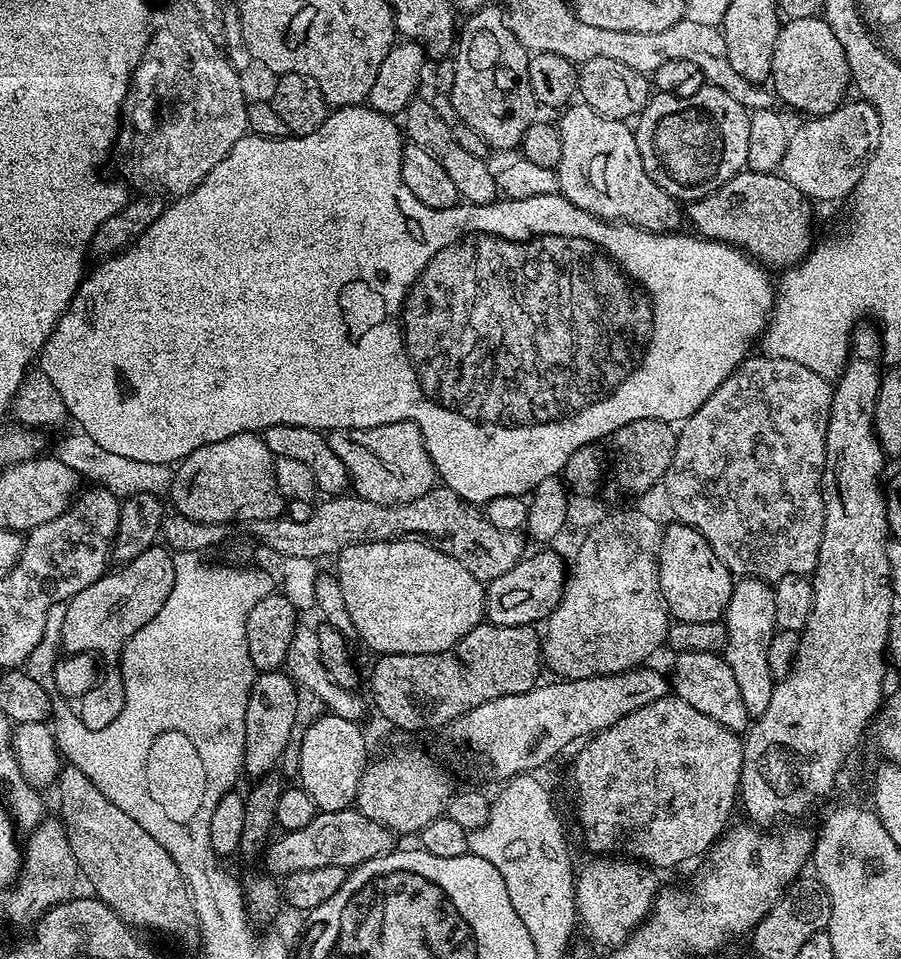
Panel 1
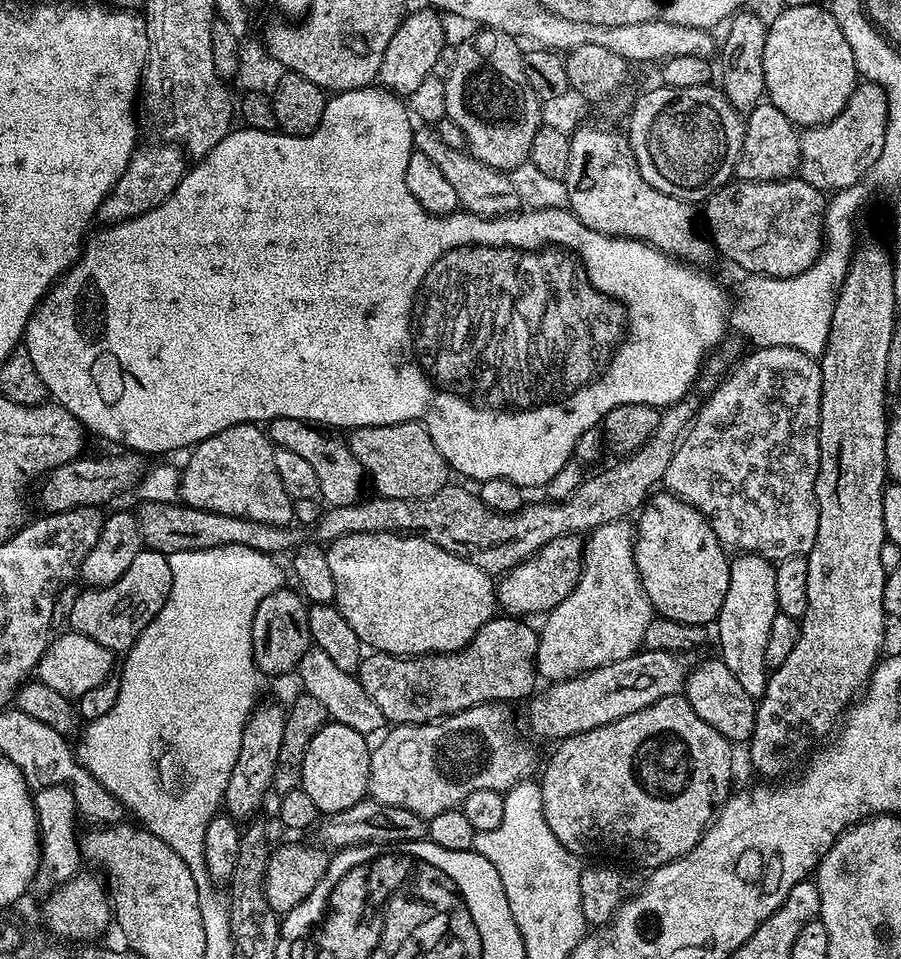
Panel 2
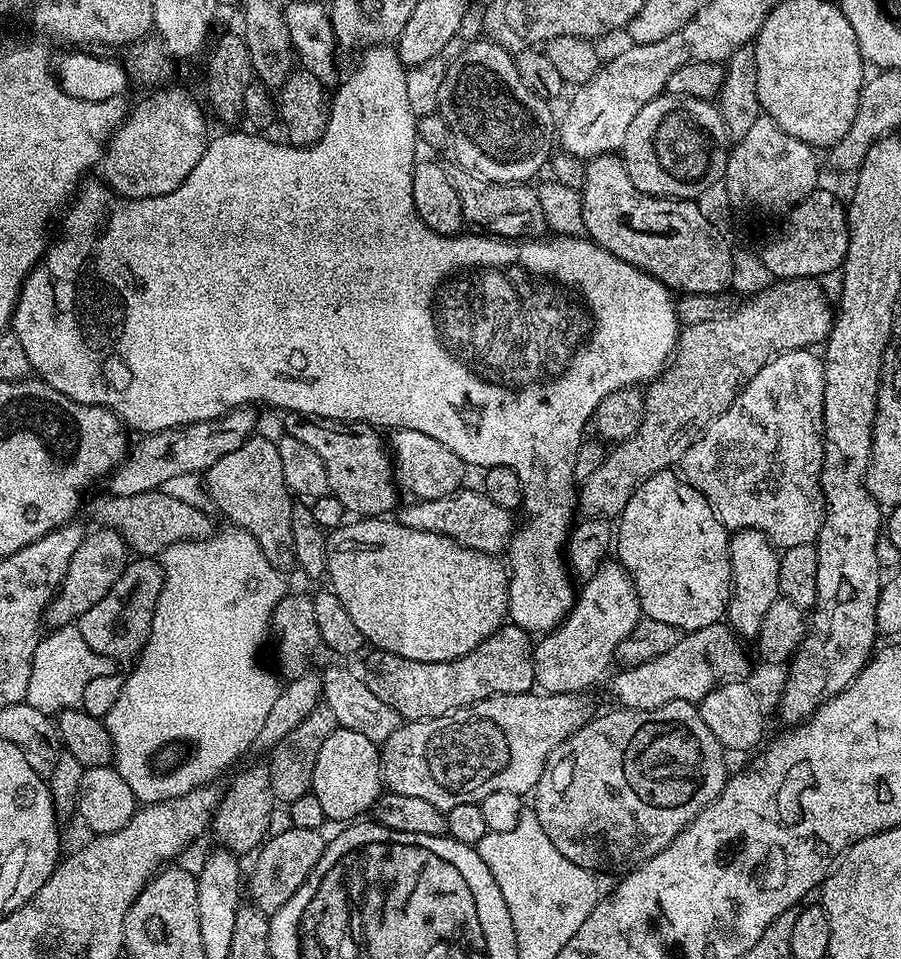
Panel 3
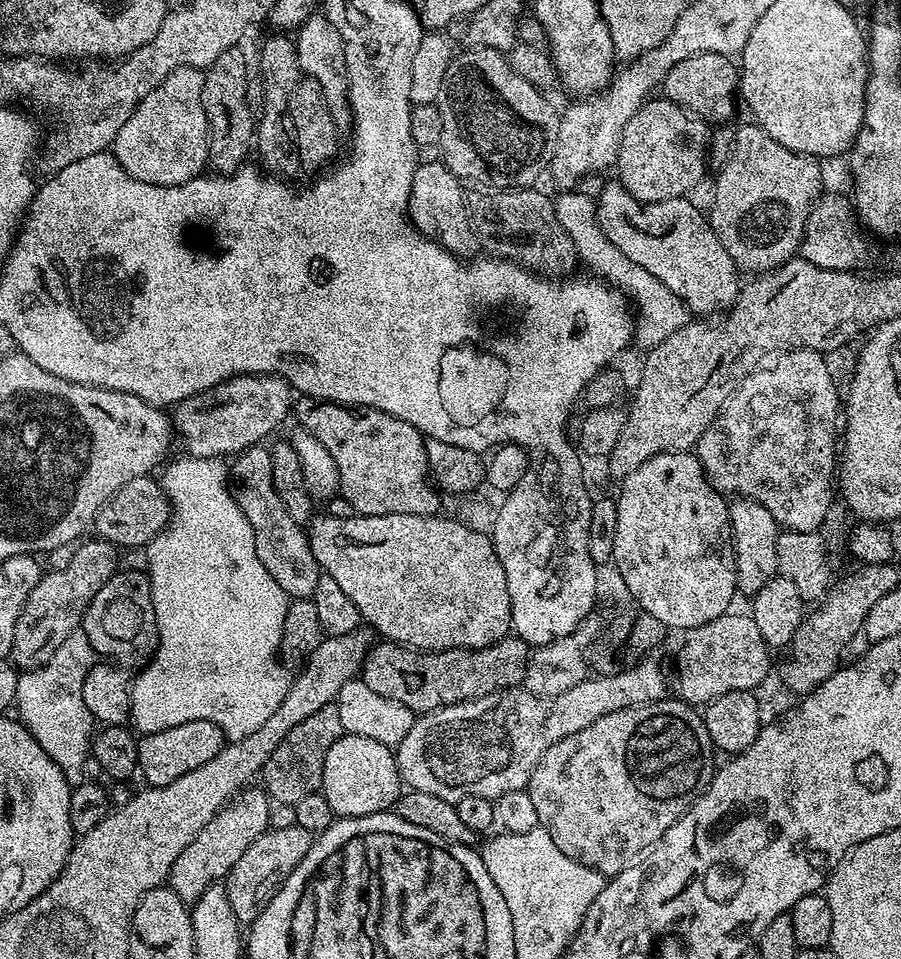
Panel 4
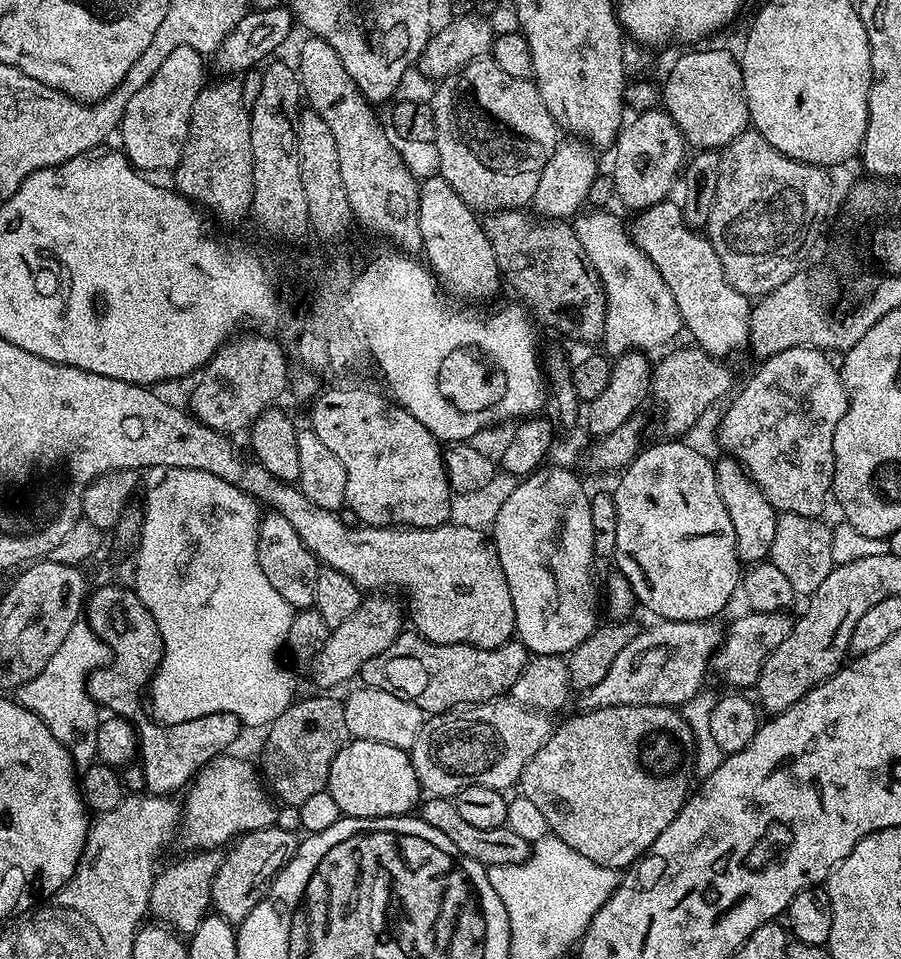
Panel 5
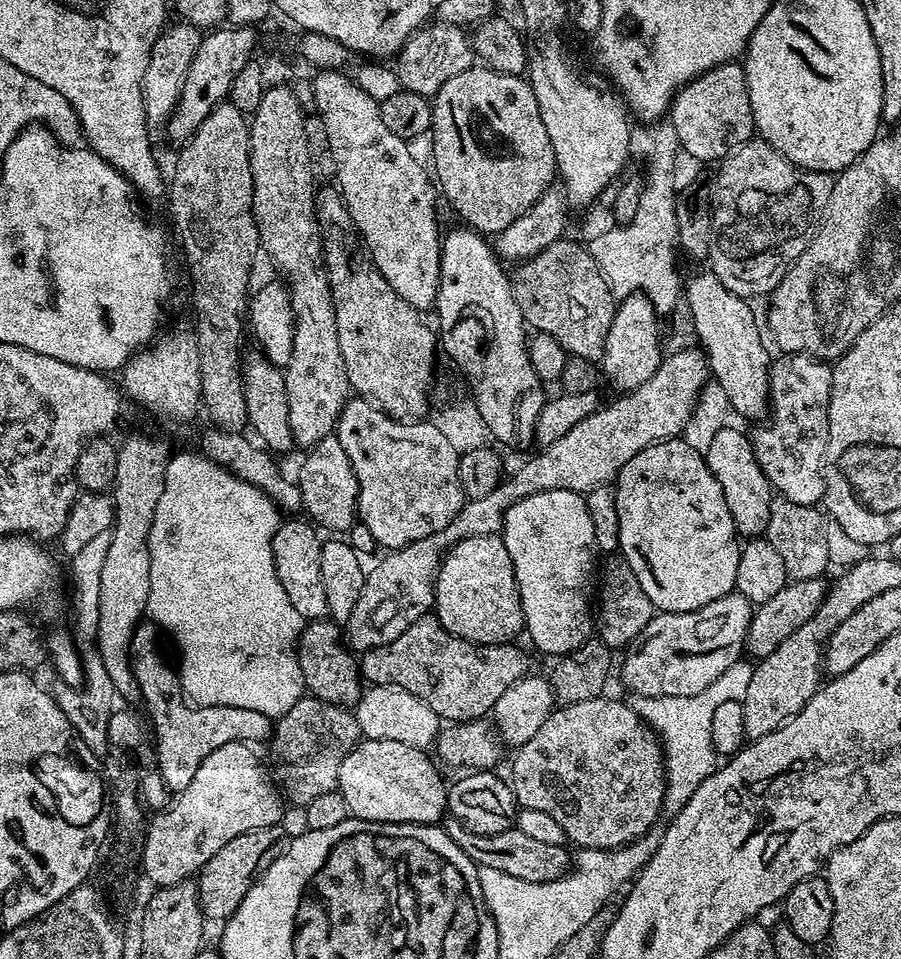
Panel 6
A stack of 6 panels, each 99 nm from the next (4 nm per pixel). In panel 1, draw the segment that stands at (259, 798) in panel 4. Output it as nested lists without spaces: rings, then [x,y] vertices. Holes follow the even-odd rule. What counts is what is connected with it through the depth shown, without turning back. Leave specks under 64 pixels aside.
[[[287,671],[261,672],[246,702],[246,746],[244,747],[243,775],[263,778],[279,765],[280,755],[292,737],[297,685]]]

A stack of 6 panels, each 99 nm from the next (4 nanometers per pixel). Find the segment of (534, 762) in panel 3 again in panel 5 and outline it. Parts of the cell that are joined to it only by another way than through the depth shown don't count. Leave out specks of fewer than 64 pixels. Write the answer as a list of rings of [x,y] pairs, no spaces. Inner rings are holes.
[[[660,620],[645,632],[637,631],[635,638],[622,646],[618,658],[614,658],[614,666],[606,670],[606,678],[582,694],[583,707],[689,704],[705,687],[704,675],[710,672],[710,661],[721,642],[722,628],[712,620]],[[497,698],[481,704],[461,704],[439,714],[432,714],[425,719],[422,730],[410,750],[412,765],[418,774],[421,789],[428,796],[455,797],[462,788],[472,784],[493,788],[495,792],[504,792],[508,787],[519,785],[524,767],[542,750],[542,746],[552,737],[554,724],[545,713],[535,708],[525,708],[517,700]]]

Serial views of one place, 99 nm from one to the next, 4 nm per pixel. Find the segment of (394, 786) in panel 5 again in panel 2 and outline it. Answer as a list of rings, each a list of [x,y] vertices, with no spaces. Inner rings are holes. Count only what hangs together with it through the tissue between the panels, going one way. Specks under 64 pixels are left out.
[[[335,722],[322,725],[318,734],[310,738],[310,746],[306,746],[306,758],[302,758],[300,787],[306,790],[306,794],[310,794],[317,813],[350,810],[350,806],[368,796],[372,748],[364,740],[367,740],[365,733],[350,730],[350,726]]]

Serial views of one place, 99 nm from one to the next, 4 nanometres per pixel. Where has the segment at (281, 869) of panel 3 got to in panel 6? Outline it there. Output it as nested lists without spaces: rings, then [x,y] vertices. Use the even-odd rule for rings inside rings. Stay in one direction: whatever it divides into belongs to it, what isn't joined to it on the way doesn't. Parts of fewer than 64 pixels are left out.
[[[280,827],[250,830],[249,833],[238,834],[214,854],[198,873],[198,891],[200,894],[200,910],[209,921],[223,922],[229,920],[238,910],[242,898],[246,898],[246,890],[265,872],[286,847],[286,837]]]

